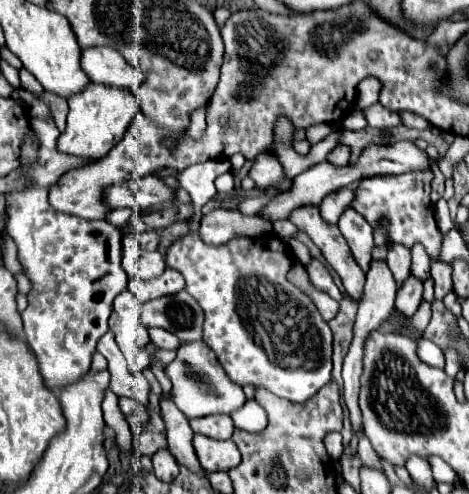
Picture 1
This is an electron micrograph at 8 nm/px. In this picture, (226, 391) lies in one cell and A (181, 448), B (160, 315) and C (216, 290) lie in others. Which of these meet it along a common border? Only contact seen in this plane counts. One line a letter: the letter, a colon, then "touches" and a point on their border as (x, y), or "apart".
A: touches (179, 409)
B: touches (191, 341)
C: touches (221, 364)

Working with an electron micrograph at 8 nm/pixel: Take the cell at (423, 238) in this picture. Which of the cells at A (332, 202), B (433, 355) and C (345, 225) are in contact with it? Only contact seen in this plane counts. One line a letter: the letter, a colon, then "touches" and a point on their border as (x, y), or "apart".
A: touches (352, 197)
B: apart
C: touches (362, 216)

